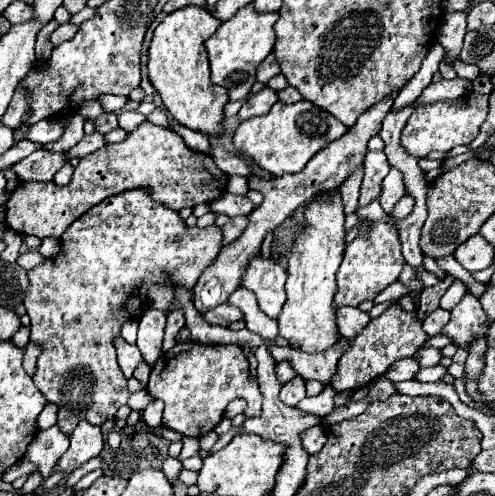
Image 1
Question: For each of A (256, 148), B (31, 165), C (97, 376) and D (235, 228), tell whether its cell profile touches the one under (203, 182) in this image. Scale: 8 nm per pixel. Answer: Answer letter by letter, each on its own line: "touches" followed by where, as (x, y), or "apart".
A: apart
B: touches (35, 181)
C: touches (117, 194)
D: apart

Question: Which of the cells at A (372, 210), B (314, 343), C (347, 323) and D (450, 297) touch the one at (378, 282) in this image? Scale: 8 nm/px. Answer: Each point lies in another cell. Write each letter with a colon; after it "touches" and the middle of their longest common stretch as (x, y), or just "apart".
A: touches (381, 220)
B: touches (335, 279)
C: touches (348, 305)
D: apart

